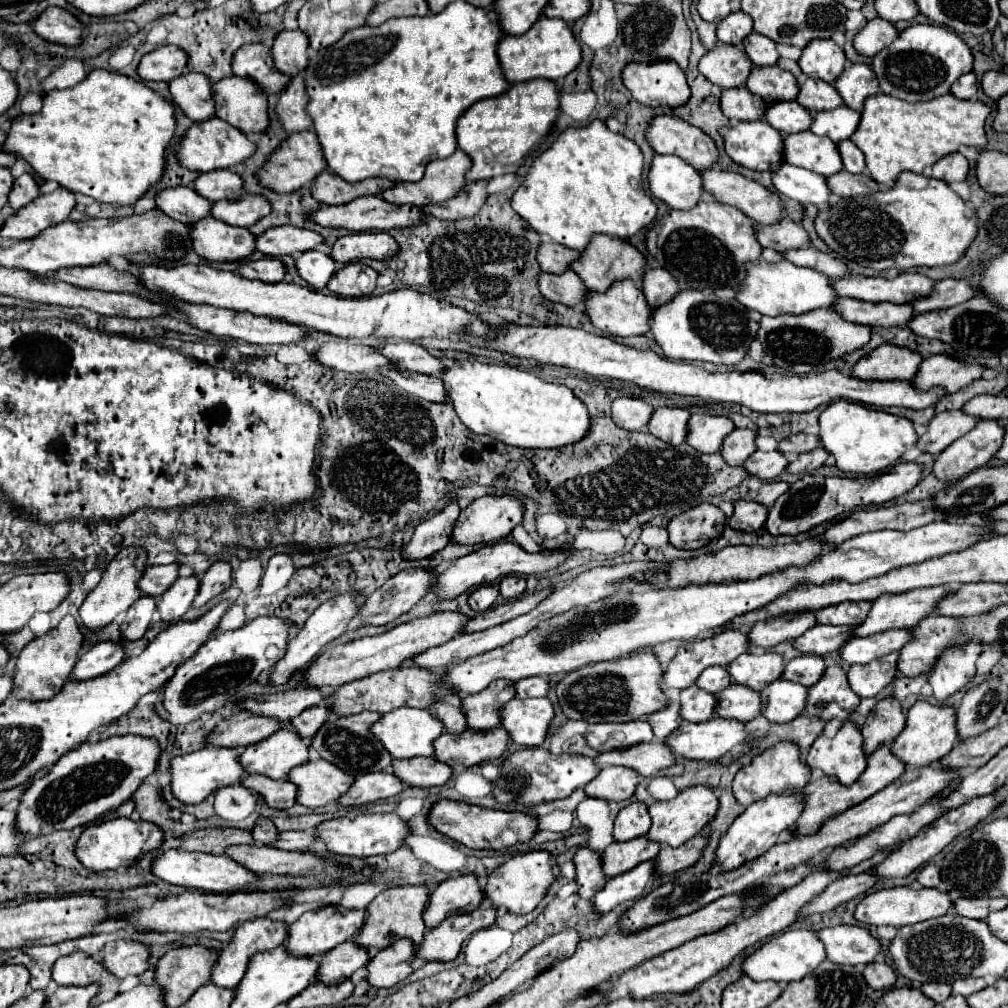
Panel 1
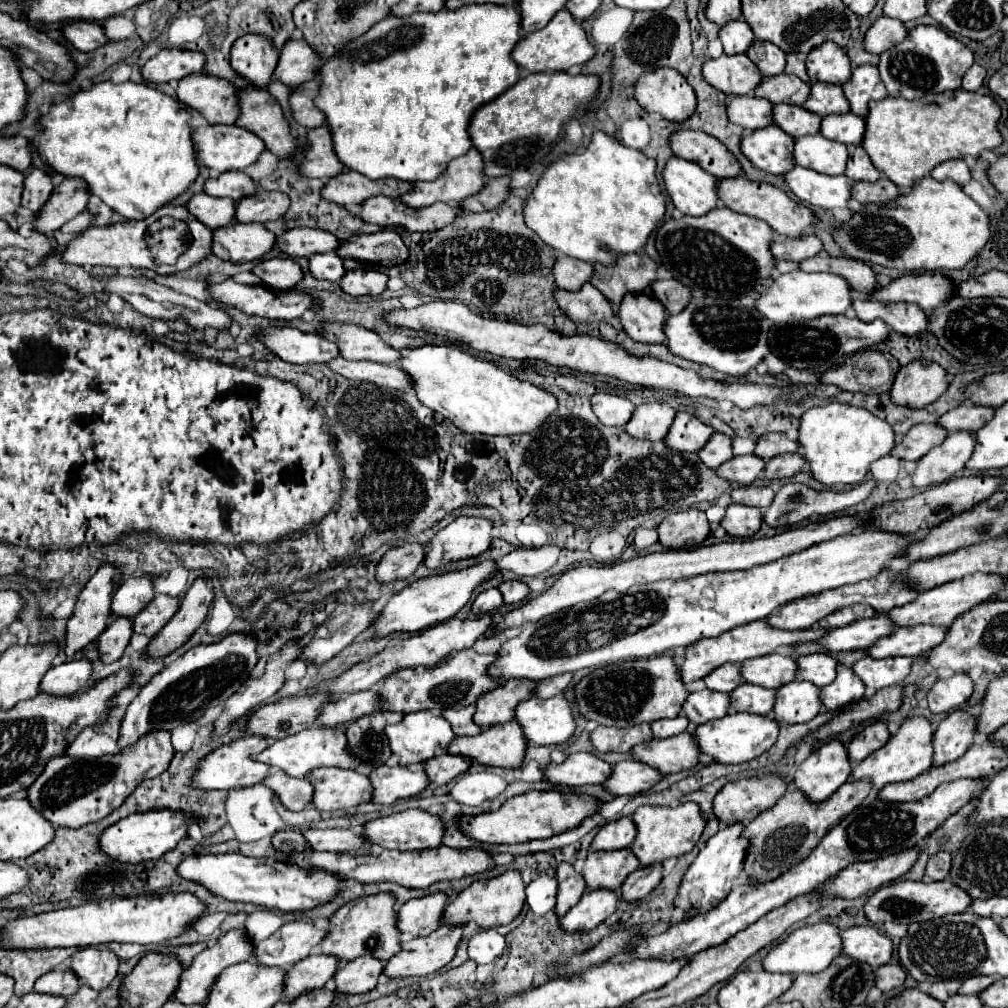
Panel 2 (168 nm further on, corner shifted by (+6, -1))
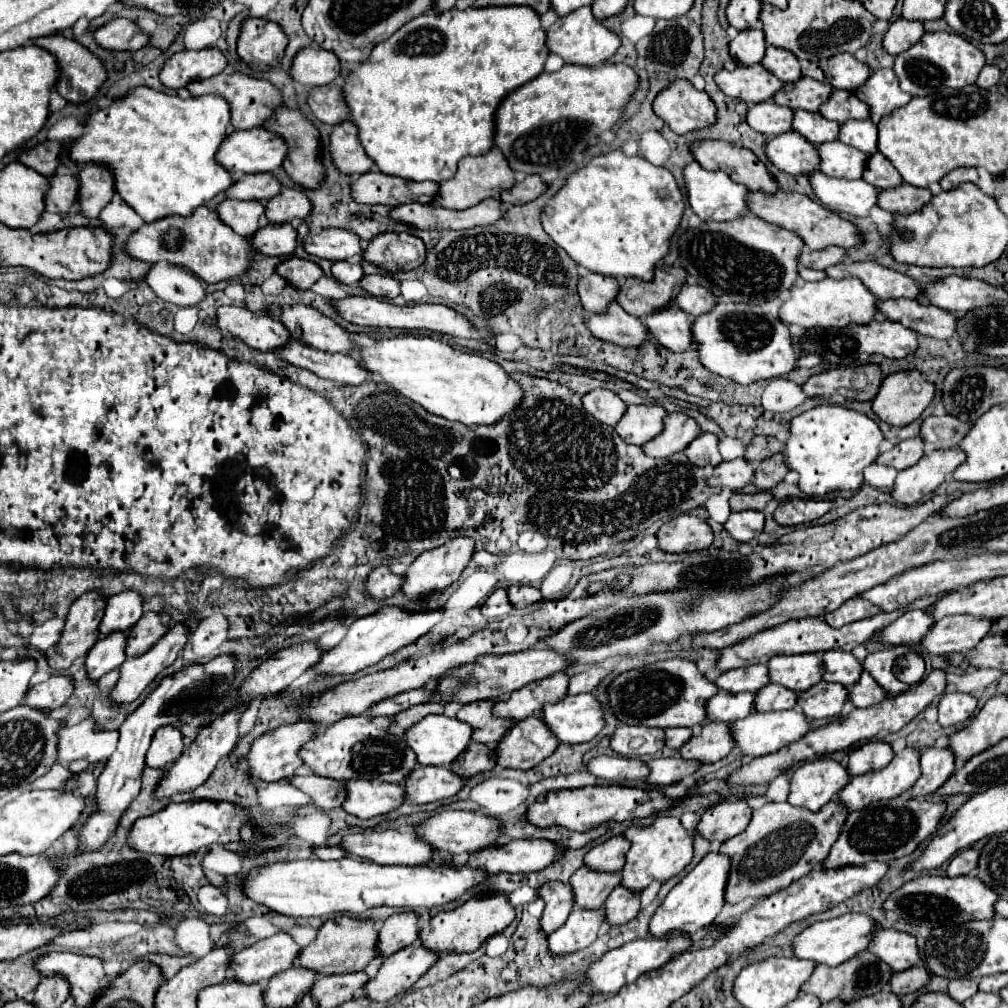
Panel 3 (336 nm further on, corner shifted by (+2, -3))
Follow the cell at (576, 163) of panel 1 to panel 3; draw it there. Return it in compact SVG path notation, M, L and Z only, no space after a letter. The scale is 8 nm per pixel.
M609 151L593 157L585 167L571 173L565 185L547 201L541 211L541 225L547 235L565 253L585 269L609 277L639 277L651 279L653 267L669 251L669 239L675 233L685 203L683 195L665 167L657 167L643 157L627 157L623 151Z

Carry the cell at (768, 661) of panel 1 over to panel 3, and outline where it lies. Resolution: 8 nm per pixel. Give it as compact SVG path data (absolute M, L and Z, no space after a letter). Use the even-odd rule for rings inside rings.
M775 655L767 663L771 683L779 683L795 693L809 689L821 681L821 659L817 655ZM807 679L807 681L791 681Z

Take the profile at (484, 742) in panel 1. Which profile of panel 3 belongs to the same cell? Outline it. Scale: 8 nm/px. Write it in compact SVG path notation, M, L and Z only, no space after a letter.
M527 717L513 727L495 745L497 765L507 769L527 771L549 757L559 741L543 727L539 717Z

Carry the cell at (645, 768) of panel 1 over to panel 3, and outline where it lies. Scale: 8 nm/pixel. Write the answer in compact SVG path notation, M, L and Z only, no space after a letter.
M705 723L699 735L693 735L683 747L677 749L681 759L691 759L699 763L715 763L729 755L735 745L731 743L731 735L727 735L725 723Z

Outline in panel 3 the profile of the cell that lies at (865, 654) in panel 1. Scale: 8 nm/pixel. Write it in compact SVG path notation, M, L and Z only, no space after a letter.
M953 615L937 621L921 639L921 649L931 655L965 653L987 635L993 619L971 619L969 615Z

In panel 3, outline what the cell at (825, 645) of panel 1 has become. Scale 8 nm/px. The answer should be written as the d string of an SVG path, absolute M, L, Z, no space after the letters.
M911 609L903 613L897 621L889 623L885 629L881 629L877 635L871 637L873 643L889 643L889 645L901 645L901 643L919 643L921 635L927 633L927 629L935 623L925 611Z

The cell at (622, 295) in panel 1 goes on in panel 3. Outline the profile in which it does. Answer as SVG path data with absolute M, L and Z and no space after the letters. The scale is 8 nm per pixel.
M675 303L643 317L649 335L669 351L685 351L691 345L691 317Z

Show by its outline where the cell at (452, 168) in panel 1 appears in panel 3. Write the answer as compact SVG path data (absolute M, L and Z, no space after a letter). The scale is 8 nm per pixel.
M493 147L489 153L479 157L463 157L459 161L459 169L455 177L439 185L439 195L433 197L433 205L441 205L447 209L467 209L485 197L499 197L499 193L511 187L515 181L517 181L517 175L507 167L503 153L497 147Z

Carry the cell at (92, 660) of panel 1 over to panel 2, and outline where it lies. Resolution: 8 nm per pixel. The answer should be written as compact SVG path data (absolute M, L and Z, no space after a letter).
M87 659L69 661L49 669L39 685L39 689L53 697L69 697L81 687L87 687L91 675L91 663Z

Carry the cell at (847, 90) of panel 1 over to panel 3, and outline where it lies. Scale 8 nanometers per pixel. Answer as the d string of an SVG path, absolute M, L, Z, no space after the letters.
M877 69L871 77L855 91L855 95L869 105L869 117L873 123L879 123L883 115L891 109L903 107L911 101L911 95L899 89L893 69Z

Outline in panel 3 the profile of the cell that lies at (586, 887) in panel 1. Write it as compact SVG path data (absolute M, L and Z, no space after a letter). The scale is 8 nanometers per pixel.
M549 881L539 889L541 899L545 901L545 911L541 915L541 925L543 931L549 935L555 929L559 929L559 925L563 925L573 909L573 889L569 883L561 883L561 881Z

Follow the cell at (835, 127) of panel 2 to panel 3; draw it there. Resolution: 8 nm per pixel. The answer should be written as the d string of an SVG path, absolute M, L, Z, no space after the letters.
M871 119L847 121L841 125L839 141L851 147L857 147L863 153L875 153L877 151L877 125Z

